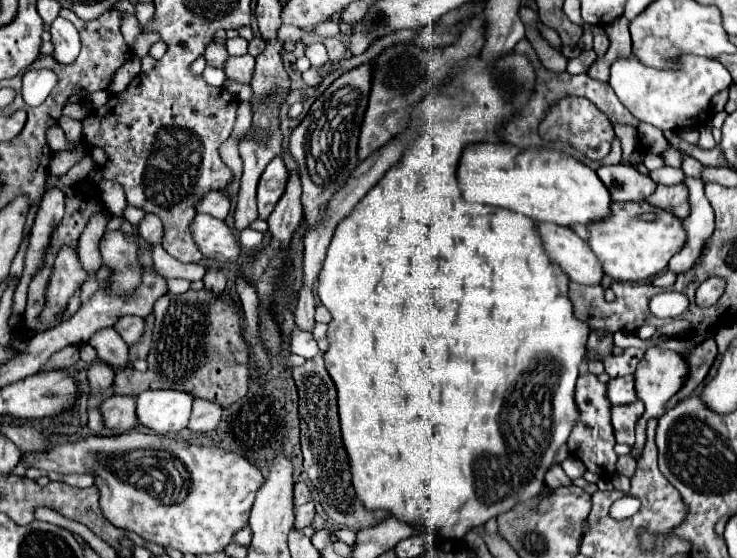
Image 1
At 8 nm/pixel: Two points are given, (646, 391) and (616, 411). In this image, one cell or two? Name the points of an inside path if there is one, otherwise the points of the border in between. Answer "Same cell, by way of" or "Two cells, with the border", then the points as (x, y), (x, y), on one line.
Two cells, with the border (632, 447), (635, 443), (636, 438), (636, 424), (645, 411), (643, 402), (641, 402), (641, 400), (638, 399)

